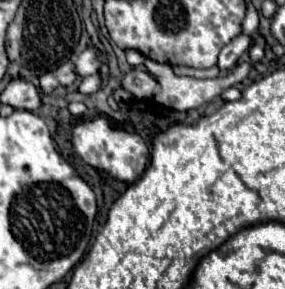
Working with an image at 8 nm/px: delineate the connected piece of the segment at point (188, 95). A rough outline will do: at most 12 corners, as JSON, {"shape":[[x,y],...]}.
{"shape":[[145,59],[161,91],[155,103],[191,111],[239,85],[251,65],[237,63],[215,79],[175,75]]}

